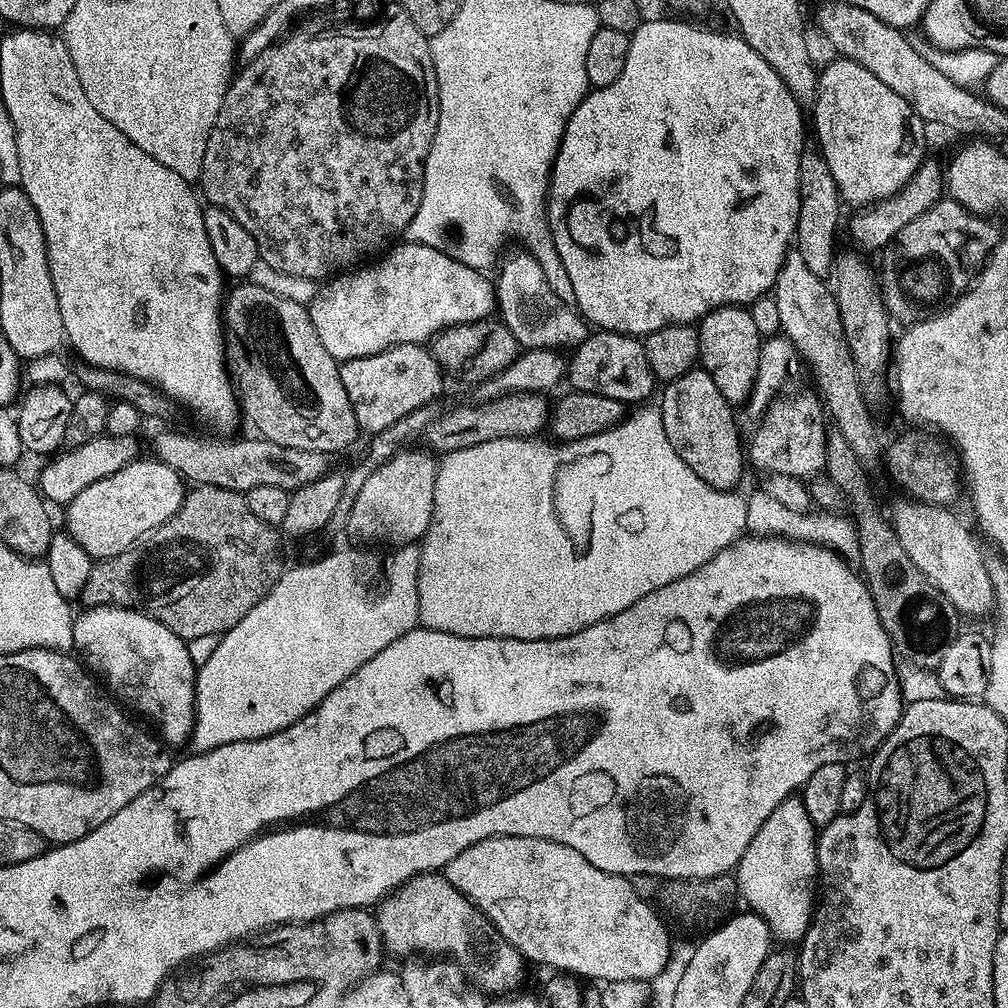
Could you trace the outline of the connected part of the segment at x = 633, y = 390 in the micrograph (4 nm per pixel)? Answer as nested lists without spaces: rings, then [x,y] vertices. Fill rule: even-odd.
[[[596,330],[576,345],[571,356],[572,361],[570,358],[566,364],[566,380],[577,392],[589,392],[623,402],[644,400],[652,392],[654,377],[648,368],[643,345],[635,336]]]

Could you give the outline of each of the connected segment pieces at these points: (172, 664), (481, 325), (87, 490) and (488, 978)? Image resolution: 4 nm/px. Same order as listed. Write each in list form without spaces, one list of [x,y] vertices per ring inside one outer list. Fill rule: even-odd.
[[[90,608],[83,614],[85,616],[81,620],[79,617],[75,621],[76,629],[74,630],[76,639],[74,648],[77,653],[81,652],[79,655],[83,663],[97,677],[104,676],[103,683],[113,697],[123,701],[133,713],[141,712],[157,728],[155,731],[165,745],[187,745],[192,728],[196,724],[196,674],[198,671],[188,653],[187,643],[179,636],[175,636],[169,628],[162,626],[162,622],[158,622],[153,616],[148,616],[139,610]]]
[[[489,318],[474,324],[456,324],[453,328],[436,333],[430,351],[449,377],[461,376],[466,383],[480,386],[510,367],[522,349],[503,322]]]
[[[137,458],[131,464],[125,464],[122,470],[93,484],[86,484],[78,495],[69,499],[66,505],[67,535],[71,536],[72,541],[78,546],[82,546],[82,550],[86,550],[86,554],[91,556],[93,561],[122,554],[131,544],[136,544],[147,532],[153,532],[157,526],[164,524],[175,512],[179,512],[184,507],[186,484],[180,473],[157,459],[151,459]]]
[[[432,874],[425,875],[424,884],[411,885],[413,893],[400,890],[379,901],[374,919],[383,951],[393,952],[396,956],[412,956],[415,952],[440,956],[436,958],[453,956],[463,979],[471,987],[473,984],[474,987],[481,988],[476,989],[481,993],[504,994],[519,989],[516,987],[519,986],[526,967],[524,957],[507,942],[501,943],[499,948],[496,945],[497,933],[488,917],[452,884],[436,884],[436,878]]]

